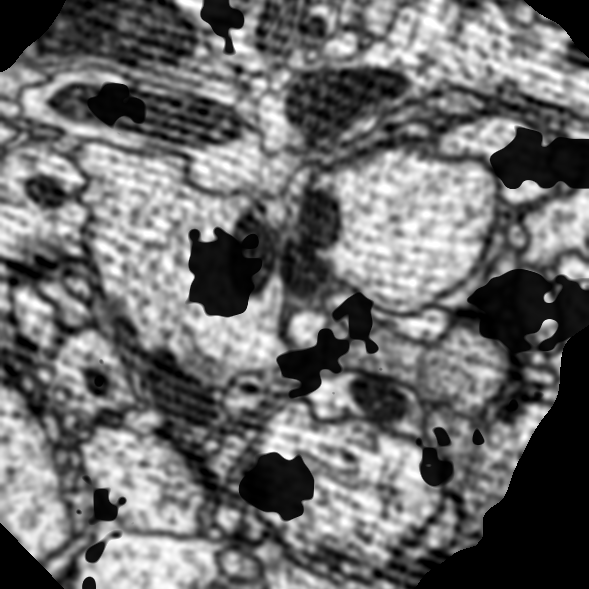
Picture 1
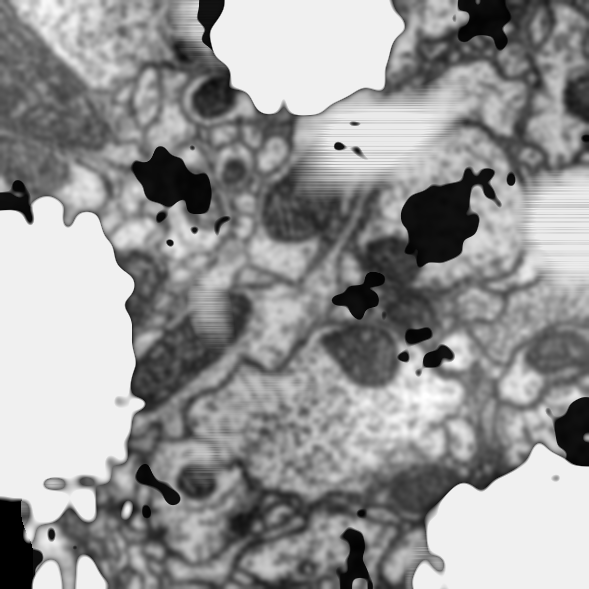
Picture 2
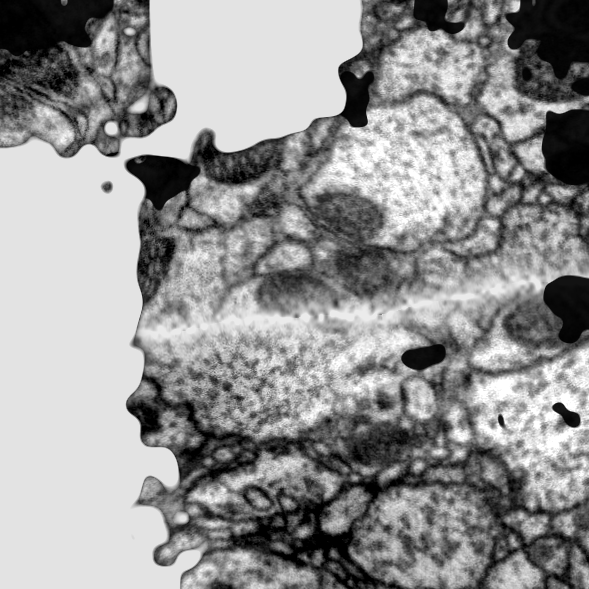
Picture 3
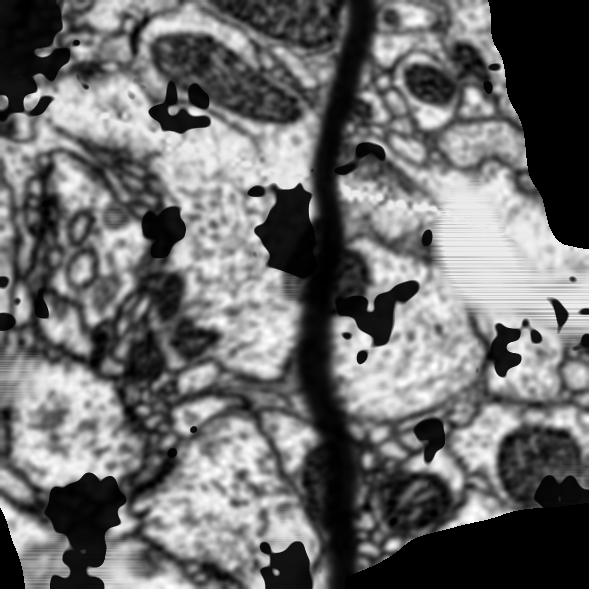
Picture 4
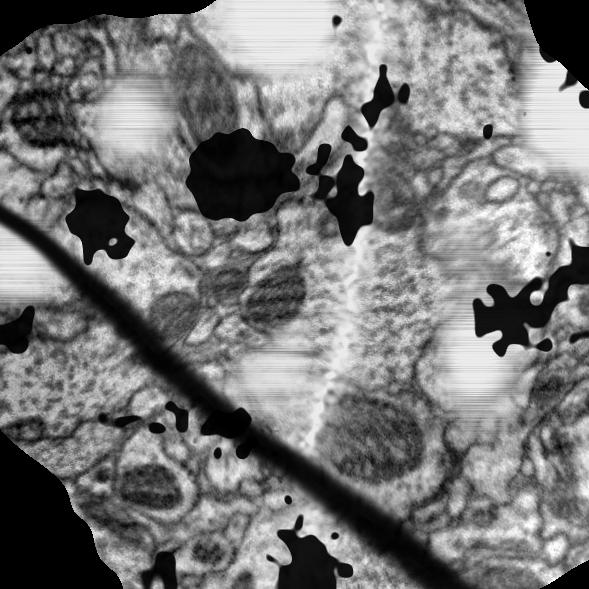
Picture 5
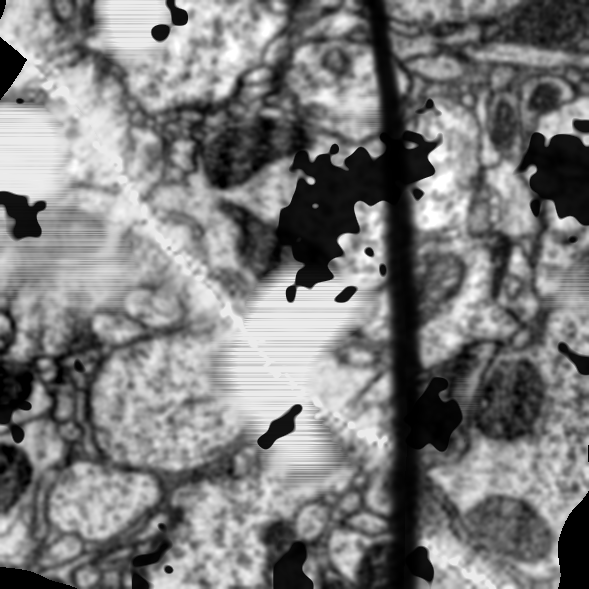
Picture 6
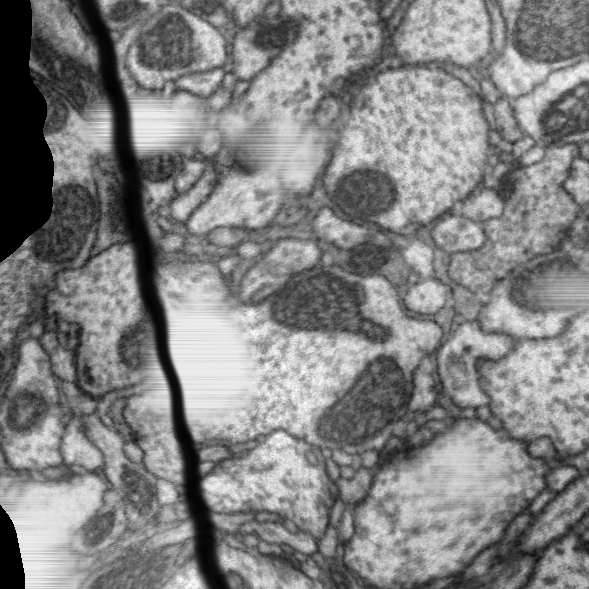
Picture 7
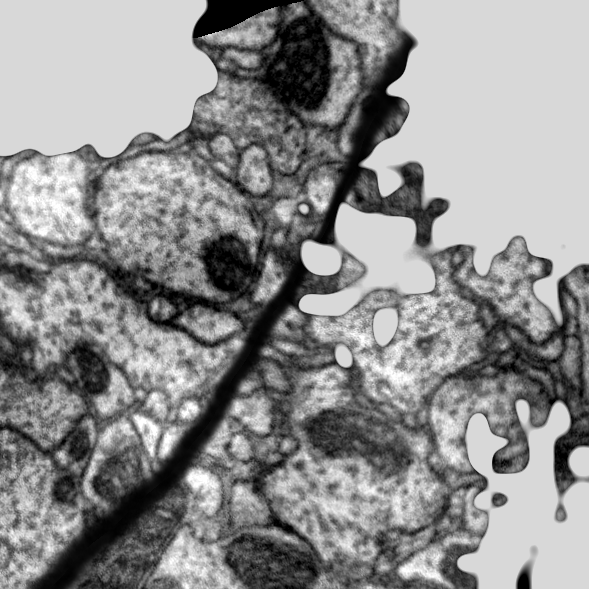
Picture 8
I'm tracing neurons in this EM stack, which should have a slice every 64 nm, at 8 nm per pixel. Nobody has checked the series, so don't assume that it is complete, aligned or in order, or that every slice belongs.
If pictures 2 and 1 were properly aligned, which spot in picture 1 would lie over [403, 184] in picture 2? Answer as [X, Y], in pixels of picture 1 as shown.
[380, 174]

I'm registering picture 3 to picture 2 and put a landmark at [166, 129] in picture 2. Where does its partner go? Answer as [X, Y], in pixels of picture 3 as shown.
[124, 69]

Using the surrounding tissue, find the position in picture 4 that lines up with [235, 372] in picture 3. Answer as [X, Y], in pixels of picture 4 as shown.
[242, 194]

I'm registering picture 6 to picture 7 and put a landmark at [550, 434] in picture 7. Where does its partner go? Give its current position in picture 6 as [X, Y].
[91, 85]

